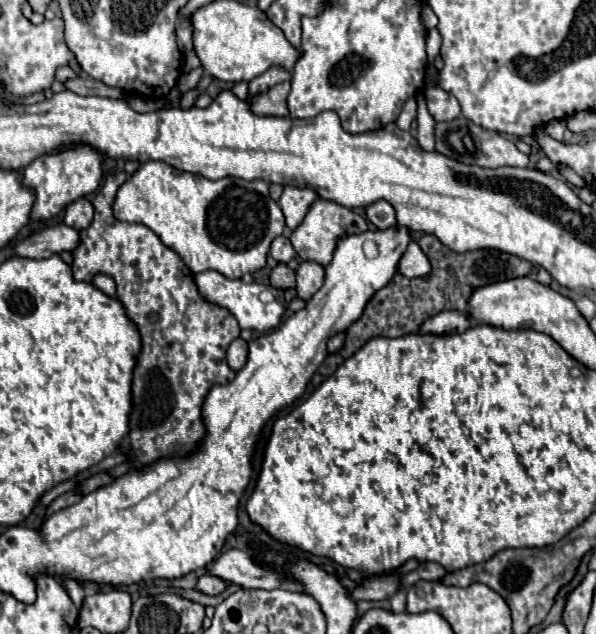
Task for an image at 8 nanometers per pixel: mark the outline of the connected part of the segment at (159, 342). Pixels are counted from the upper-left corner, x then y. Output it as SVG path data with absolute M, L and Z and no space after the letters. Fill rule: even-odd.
M112 168L106 174L104 186L96 192L94 220L86 230L80 230L80 242L72 250L72 274L78 282L92 282L96 274L106 274L114 278L118 294L126 316L134 322L142 338L140 354L136 356L134 378L132 378L132 412L130 412L130 432L128 442L136 460L150 466L158 460L188 458L198 452L206 438L206 426L202 420L202 404L208 390L214 384L228 384L234 380L236 372L226 364L226 348L232 340L240 336L240 326L226 308L218 308L206 300L196 290L194 274L182 262L182 258L164 246L160 238L142 224L126 224L112 216L112 202L120 184L124 184L128 174L124 170ZM150 314L158 314L158 320L150 320Z

